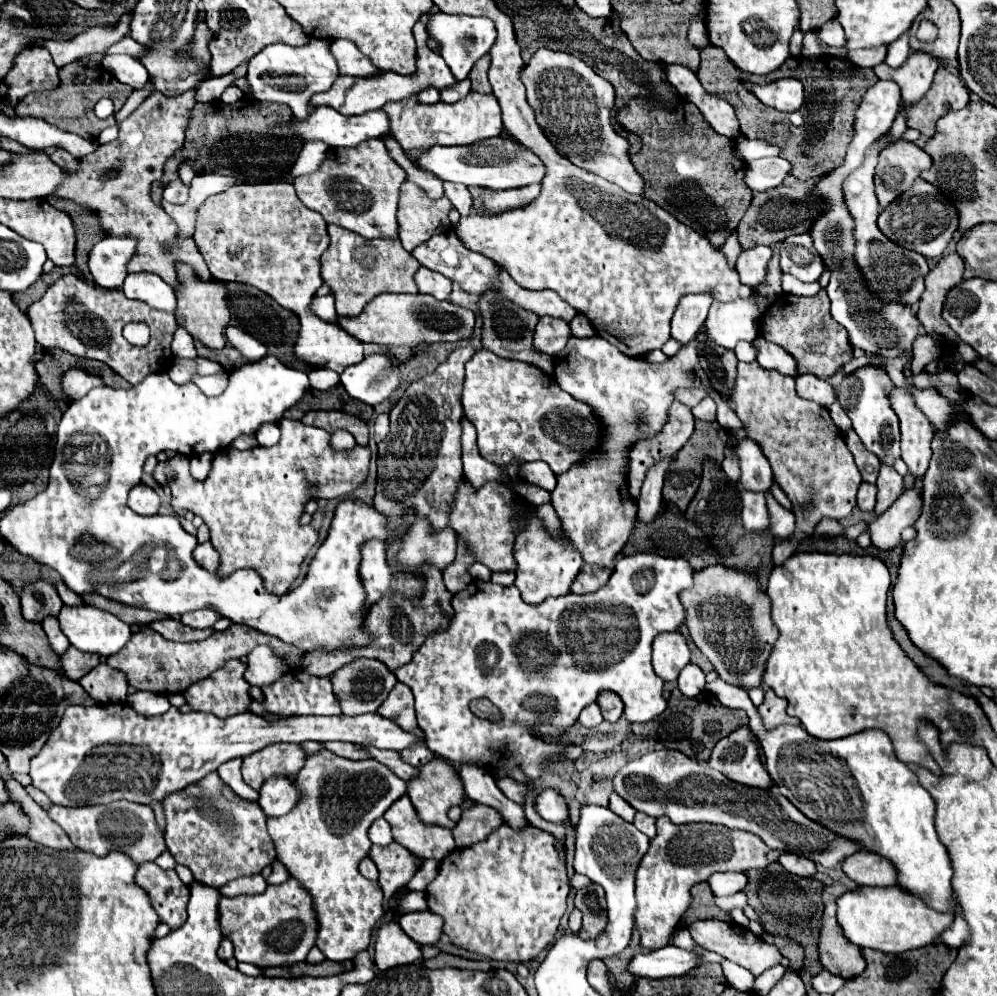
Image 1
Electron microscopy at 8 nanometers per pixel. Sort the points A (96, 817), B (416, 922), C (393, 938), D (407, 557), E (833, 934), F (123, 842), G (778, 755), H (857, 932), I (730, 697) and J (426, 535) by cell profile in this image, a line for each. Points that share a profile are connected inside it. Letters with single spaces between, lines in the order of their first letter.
A F
B
C
D J
E
G I
H

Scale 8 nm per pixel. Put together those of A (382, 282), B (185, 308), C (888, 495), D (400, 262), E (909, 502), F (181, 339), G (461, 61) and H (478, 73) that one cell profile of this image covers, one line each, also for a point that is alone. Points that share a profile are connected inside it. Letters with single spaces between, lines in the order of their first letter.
A D
B
C
E
F
G
H

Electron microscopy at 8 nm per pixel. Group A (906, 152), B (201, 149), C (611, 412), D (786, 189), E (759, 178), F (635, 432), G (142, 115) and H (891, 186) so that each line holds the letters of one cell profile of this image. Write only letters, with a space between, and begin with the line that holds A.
A H
B
C F
D
E
G

